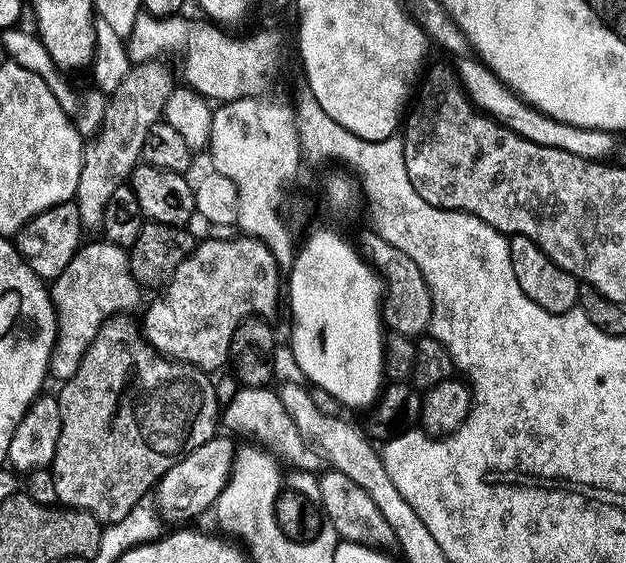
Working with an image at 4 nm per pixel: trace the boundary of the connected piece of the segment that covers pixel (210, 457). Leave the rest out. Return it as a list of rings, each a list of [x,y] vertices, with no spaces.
[[[216,435],[193,449],[163,474],[153,490],[154,506],[162,515],[185,515],[195,517],[209,510],[217,502],[218,495],[226,486],[236,454],[236,442],[223,435]]]

